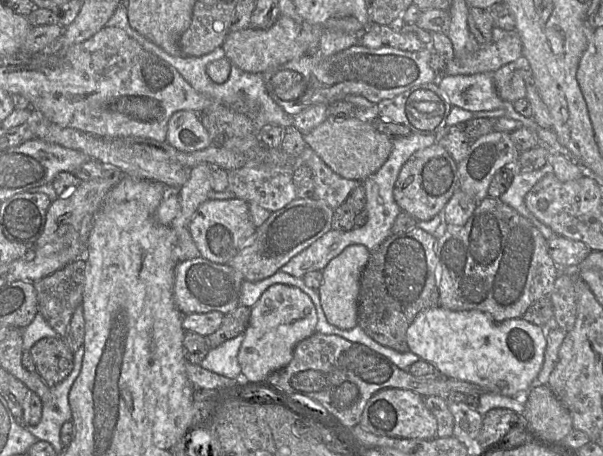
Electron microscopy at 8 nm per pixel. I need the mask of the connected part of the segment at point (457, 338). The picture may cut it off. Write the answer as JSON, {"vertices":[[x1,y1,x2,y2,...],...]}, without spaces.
{"vertices":[[440,305,417,314,406,331,406,340,409,351,434,365,442,376,475,383,488,392,507,397,522,397,532,388,541,371,547,345,545,329,522,317,496,322,479,310,452,311]]}

